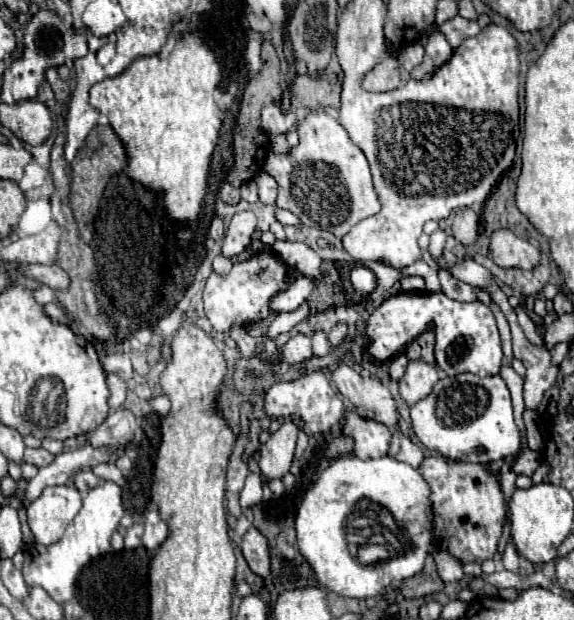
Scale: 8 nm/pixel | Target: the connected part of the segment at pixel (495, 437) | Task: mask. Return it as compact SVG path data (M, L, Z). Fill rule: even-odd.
M461 373L437 381L433 391L411 407L411 425L417 439L427 449L455 461L503 461L521 447L519 431L513 421L511 395L501 377L481 379L471 373Z

